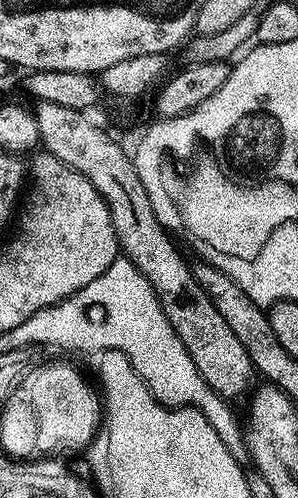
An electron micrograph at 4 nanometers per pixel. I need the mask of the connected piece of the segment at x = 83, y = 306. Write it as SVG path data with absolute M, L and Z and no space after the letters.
M116 258L105 272L89 283L89 286L49 308L35 312L25 321L25 324L27 324L27 342L31 347L49 345L67 351L79 351L83 355L90 355L93 351L121 350L133 363L140 379L147 382L147 390L154 395L159 404L167 406L168 409L188 407L202 409L205 419L209 419L217 435L221 435L223 442L229 445L229 455L233 455L233 459L237 459L237 463L241 466L247 467L252 464L251 452L245 443L244 430L242 428L239 430L239 425L235 422L230 407L227 406L230 404L224 398L217 397L215 392L207 387L205 379L201 379L197 367L191 363L185 347L173 331L172 324L165 317L159 297L152 289L152 285L139 268L127 258Z

